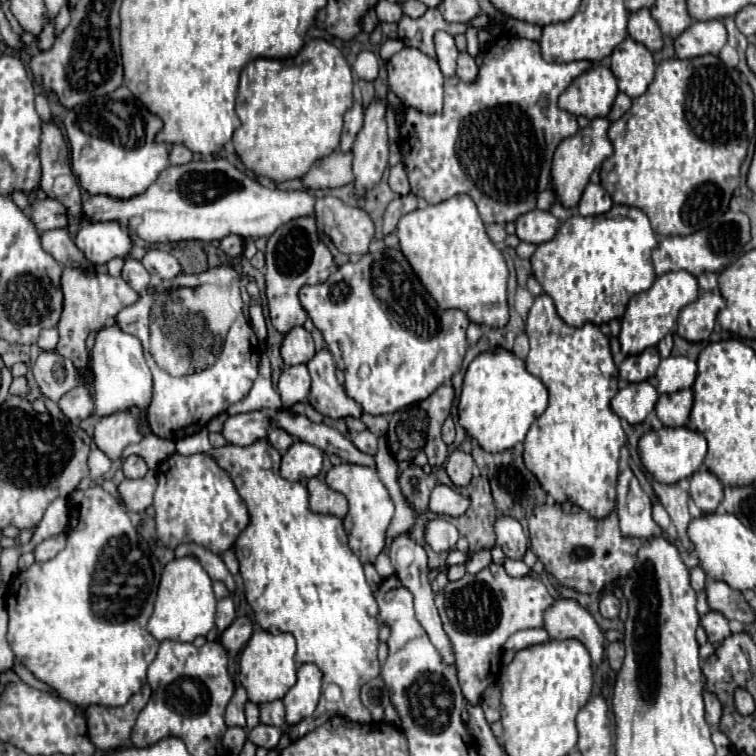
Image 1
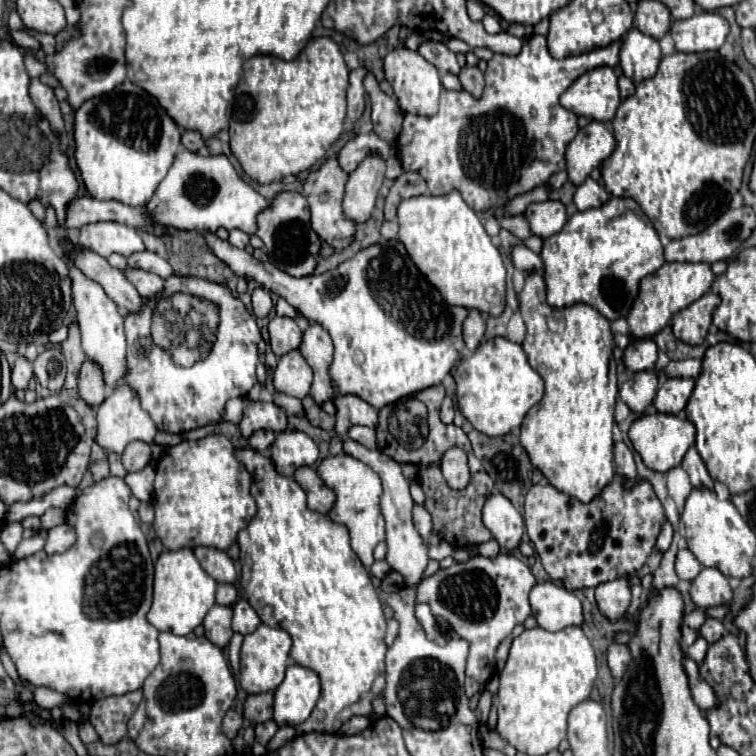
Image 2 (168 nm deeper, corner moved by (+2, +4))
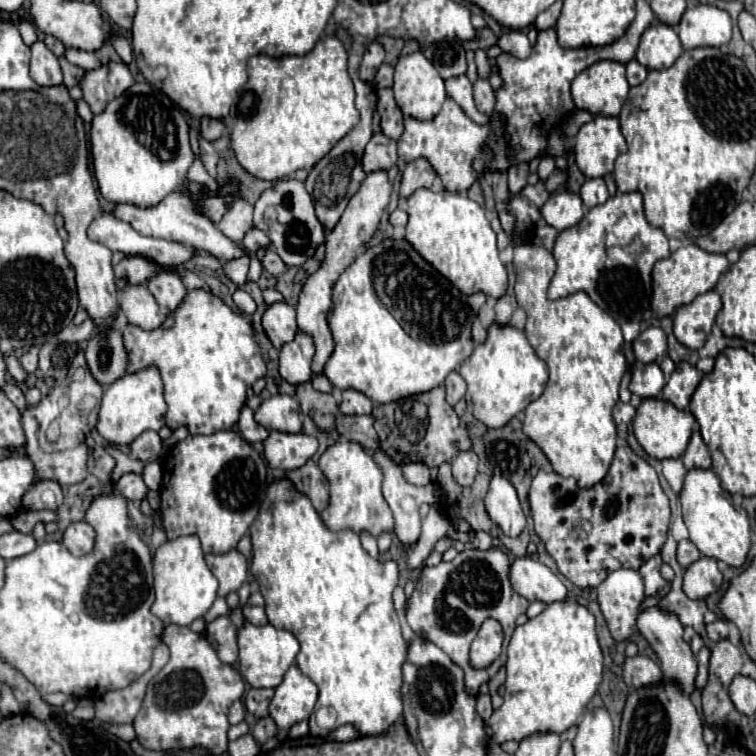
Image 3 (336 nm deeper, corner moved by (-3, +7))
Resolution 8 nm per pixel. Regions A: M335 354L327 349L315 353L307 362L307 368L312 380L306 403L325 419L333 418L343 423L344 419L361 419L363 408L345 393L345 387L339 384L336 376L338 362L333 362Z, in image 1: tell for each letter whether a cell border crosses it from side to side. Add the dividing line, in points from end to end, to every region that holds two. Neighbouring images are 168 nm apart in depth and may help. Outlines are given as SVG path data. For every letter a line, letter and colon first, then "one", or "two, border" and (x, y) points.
A: one

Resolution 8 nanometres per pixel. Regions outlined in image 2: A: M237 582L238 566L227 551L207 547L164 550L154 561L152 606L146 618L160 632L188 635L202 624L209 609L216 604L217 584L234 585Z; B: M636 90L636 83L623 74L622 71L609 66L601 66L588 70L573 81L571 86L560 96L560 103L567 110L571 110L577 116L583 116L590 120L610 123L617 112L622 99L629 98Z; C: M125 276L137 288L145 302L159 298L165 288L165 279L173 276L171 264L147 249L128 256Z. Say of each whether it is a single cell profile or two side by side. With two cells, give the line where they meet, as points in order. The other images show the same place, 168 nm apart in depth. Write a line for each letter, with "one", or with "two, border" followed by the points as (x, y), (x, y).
A: two, border (194, 549), (193, 553), (198, 563), (218, 582)
B: two, border (618, 72), (617, 87), (621, 99)
C: two, border (127, 269), (137, 268), (150, 271), (164, 279)

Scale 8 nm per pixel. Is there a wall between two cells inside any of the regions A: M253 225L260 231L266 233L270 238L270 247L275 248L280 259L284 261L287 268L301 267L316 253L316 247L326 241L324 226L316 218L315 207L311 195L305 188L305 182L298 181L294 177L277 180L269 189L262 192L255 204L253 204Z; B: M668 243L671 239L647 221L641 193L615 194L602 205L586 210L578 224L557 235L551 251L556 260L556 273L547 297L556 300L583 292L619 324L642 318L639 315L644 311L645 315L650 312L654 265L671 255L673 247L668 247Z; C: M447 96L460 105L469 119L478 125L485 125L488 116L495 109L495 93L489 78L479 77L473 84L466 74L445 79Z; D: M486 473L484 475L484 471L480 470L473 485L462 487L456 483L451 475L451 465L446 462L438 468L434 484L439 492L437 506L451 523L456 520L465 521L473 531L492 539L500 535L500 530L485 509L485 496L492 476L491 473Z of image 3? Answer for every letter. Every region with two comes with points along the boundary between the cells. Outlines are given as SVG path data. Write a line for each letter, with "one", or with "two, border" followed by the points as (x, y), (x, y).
A: one
B: one
C: two, border (473, 84), (472, 97), (474, 104), (487, 116)
D: one

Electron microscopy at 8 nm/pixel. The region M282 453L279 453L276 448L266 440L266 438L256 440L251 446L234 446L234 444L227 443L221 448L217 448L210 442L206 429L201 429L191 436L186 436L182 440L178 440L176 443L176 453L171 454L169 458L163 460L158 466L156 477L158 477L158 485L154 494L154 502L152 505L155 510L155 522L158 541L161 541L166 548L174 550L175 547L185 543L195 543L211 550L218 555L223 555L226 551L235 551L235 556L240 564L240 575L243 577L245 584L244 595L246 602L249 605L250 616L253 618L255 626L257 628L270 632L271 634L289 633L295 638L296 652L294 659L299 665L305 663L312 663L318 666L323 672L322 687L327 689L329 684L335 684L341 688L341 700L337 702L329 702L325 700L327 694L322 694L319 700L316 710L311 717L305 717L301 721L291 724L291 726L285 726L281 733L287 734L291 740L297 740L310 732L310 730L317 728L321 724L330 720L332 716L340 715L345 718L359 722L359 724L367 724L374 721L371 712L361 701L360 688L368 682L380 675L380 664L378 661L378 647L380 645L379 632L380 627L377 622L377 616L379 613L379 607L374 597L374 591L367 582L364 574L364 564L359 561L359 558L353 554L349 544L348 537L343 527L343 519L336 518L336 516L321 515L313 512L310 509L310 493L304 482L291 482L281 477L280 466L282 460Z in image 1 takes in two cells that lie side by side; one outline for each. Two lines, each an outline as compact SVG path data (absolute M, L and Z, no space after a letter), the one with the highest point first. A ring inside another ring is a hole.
M201 429L191 436L186 436L176 443L176 453L183 456L190 454L207 454L214 458L221 469L235 484L235 489L243 503L247 505L249 524L241 531L234 542L232 550L240 564L240 575L245 584L244 595L249 605L250 616L257 628L271 634L289 633L295 638L296 652L294 659L299 665L312 663L323 672L322 687L327 689L329 684L341 688L341 700L329 702L327 694L322 694L316 710L311 717L285 726L281 733L287 734L291 740L297 740L330 720L332 716L340 715L345 718L367 724L374 721L371 712L361 701L360 688L380 675L378 647L380 645L380 627L377 622L379 607L374 597L374 591L367 582L364 574L364 564L353 554L348 537L343 527L343 519L336 516L321 515L310 509L310 493L304 482L291 482L281 477L280 466L282 453L266 440L256 440L251 446L234 446L227 443L217 448L210 442L206 429Z
M202 453L190 454L190 456L171 454L158 466L156 477L158 477L158 485L152 505L155 508L154 519L158 541L161 541L166 548L174 550L180 544L195 543L215 554L223 555L234 546L241 531L249 524L247 505L243 503L227 472L217 465L213 457Z

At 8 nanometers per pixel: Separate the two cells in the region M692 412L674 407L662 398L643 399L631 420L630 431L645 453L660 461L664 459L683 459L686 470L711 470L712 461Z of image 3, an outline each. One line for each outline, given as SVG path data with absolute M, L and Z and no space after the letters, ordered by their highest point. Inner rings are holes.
M659 397L641 400L639 406L635 408L630 431L633 432L638 444L642 446L649 457L662 461L682 457L682 454L686 452L688 443L690 443L696 424L696 418L692 412L678 409Z
M696 427L695 431L692 432L690 443L688 443L686 452L682 454L681 458L686 470L711 470L712 461L704 440L702 440L699 428Z

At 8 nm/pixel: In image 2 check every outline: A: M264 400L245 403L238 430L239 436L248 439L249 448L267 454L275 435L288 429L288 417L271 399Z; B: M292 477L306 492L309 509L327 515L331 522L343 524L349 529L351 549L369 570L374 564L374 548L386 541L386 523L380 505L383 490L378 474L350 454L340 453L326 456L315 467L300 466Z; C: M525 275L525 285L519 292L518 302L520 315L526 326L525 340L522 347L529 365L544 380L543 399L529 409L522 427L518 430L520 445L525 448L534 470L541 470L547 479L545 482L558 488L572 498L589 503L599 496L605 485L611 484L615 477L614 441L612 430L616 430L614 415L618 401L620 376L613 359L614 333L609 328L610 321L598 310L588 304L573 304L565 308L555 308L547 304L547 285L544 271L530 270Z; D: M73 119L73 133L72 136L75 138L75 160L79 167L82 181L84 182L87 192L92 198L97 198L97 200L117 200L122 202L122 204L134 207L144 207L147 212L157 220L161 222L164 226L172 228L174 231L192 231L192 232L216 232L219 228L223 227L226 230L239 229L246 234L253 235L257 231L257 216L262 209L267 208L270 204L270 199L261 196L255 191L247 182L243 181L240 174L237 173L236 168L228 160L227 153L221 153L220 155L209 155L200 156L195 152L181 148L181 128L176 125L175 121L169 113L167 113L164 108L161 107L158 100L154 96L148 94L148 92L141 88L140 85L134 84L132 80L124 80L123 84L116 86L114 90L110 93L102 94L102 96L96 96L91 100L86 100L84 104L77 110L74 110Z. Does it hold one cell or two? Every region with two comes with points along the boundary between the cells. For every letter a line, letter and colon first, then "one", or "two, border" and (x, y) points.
A: two, border (276, 433), (269, 429), (256, 429), (248, 438)
B: two, border (315, 467), (318, 476), (334, 496), (334, 502), (326, 514)
C: one
D: two, border (181, 148), (175, 154), (168, 171), (158, 183), (149, 201), (143, 206)

